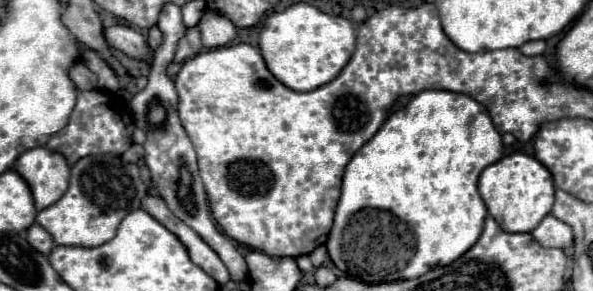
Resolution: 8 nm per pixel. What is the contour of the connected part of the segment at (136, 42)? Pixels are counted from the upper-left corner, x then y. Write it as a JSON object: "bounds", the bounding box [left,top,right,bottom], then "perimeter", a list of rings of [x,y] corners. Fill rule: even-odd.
{"bounds":[104,25,150,61],"perimeter":[[[116,25],[116,27],[110,27],[110,29],[104,29],[104,35],[106,35],[106,41],[122,51],[124,55],[132,57],[132,59],[142,59],[142,61],[148,61],[150,57],[150,49],[148,49],[148,43],[146,43],[146,37],[140,35],[136,29],[132,27],[122,27],[122,25]]]}

